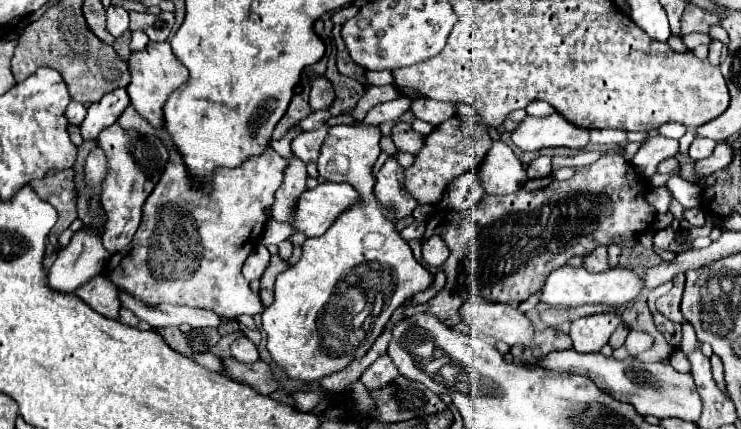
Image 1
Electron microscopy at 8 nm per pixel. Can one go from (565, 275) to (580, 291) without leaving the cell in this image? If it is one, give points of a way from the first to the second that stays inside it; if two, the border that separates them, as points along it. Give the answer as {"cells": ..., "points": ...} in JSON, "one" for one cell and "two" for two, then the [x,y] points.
{"cells":"one","points":[[573,284]]}

